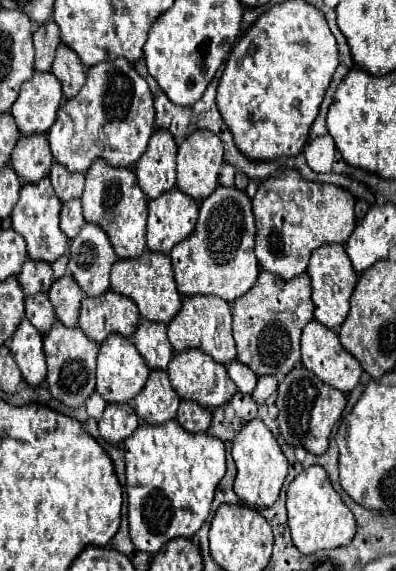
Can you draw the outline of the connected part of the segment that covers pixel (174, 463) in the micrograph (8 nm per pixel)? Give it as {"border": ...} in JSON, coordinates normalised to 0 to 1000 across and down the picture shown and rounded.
{"border":[[[437,734],[417,744],[361,741],[311,776],[321,814],[321,867],[326,867],[326,937],[351,965],[391,972],[422,947],[442,940],[487,940],[518,916],[543,856],[568,832],[568,779],[528,758],[472,758]]]}

